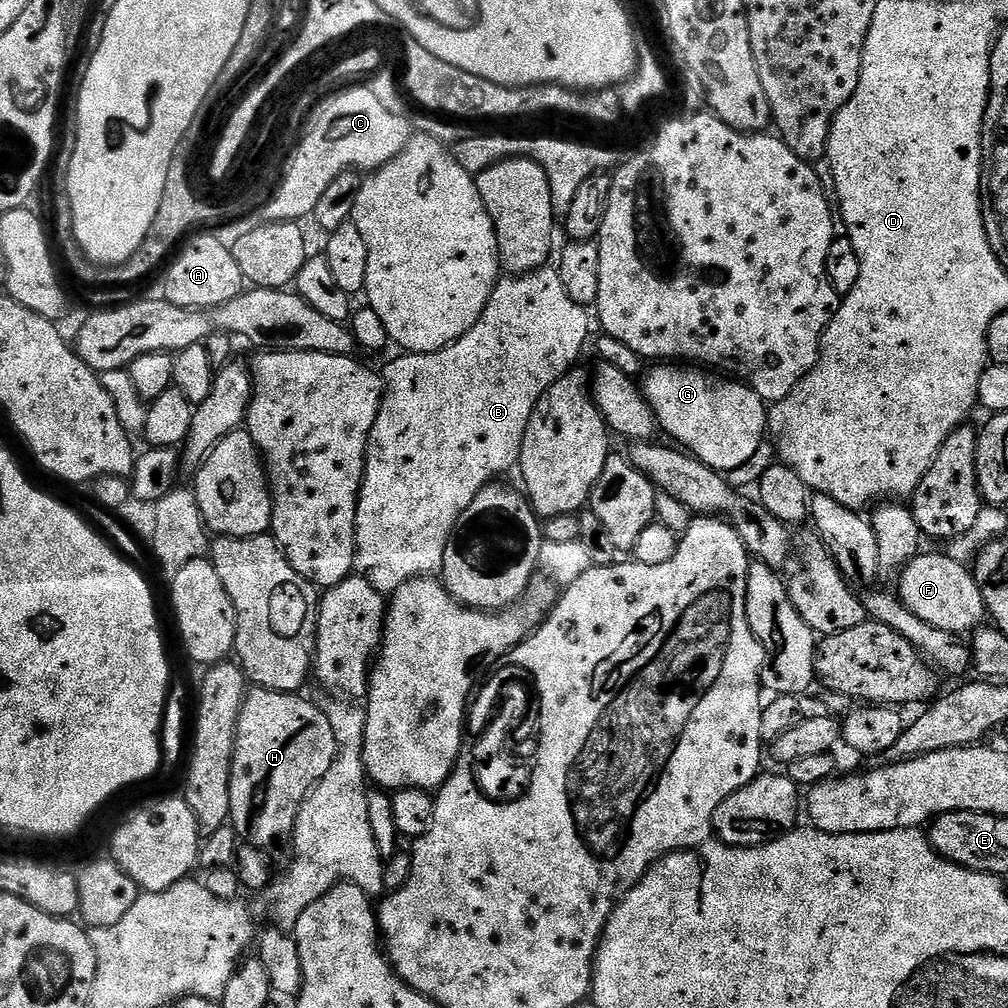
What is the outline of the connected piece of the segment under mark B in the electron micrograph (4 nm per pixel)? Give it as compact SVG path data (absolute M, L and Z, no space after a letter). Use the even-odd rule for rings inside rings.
M555 267L535 268L533 272L512 274L501 279L490 294L486 310L482 310L478 322L474 322L474 326L470 326L470 330L466 330L466 334L462 334L462 338L458 338L450 346L437 352L400 354L397 360L390 361L382 368L384 397L378 418L370 430L364 459L364 481L360 487L360 500L356 504L356 568L359 575L365 576L379 592L397 592L406 582L416 580L419 576L432 576L443 569L448 539L466 506L470 506L470 502L478 498L482 489L500 478L503 472L508 472L511 468L513 471L519 465L522 438L526 438L526 426L530 422L530 414L534 414L534 406L538 406L542 394L550 385L558 382L558 378L565 376L570 369L577 367L579 360L576 359L583 354L584 343L588 340L588 316L590 320L589 309L574 302L570 294L566 294L566 286L562 286L562 278Z

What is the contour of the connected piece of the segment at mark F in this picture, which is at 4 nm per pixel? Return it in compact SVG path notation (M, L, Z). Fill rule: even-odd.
M926 552L914 557L901 572L898 581L900 601L911 612L918 614L922 622L930 622L930 626L938 626L938 630L968 634L981 627L986 620L986 609L969 565L954 562L954 558L946 554L940 553L939 556L936 552Z

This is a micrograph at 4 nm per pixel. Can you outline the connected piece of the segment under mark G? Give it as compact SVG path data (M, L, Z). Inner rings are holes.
M676 362L657 363L649 370L648 377L646 376L647 372L642 380L642 391L648 405L656 414L656 422L662 432L673 436L681 449L687 450L714 471L727 474L749 462L760 444L766 440L768 432L766 402L747 384L700 366L681 366Z

